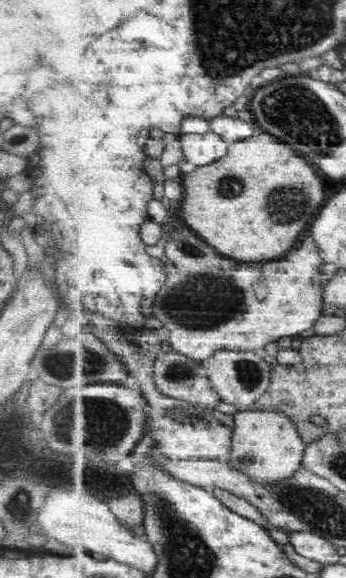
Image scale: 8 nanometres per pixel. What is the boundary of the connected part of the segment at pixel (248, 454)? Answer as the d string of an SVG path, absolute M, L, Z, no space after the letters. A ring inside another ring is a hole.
M241 409L234 414L229 463L254 480L274 484L294 476L303 467L307 446L290 415L279 410Z

